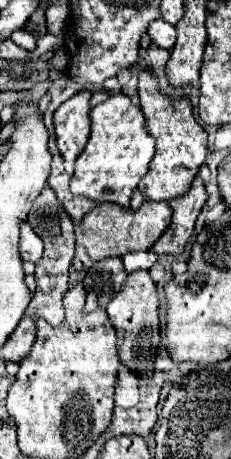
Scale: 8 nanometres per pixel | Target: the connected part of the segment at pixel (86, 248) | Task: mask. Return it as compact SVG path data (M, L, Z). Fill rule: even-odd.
M143 202L139 210L119 208L119 204L99 204L75 226L75 258L73 268L89 270L95 262L105 258L121 258L127 252L143 252L165 232L171 222L171 208L167 202Z

